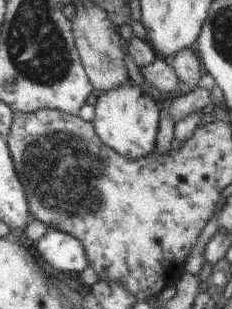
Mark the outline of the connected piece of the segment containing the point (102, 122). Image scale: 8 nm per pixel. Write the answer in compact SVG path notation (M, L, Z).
M127 80L119 87L101 92L94 105L95 119L92 121L97 135L117 153L131 159L149 155L156 149L160 107L147 90L137 83Z

